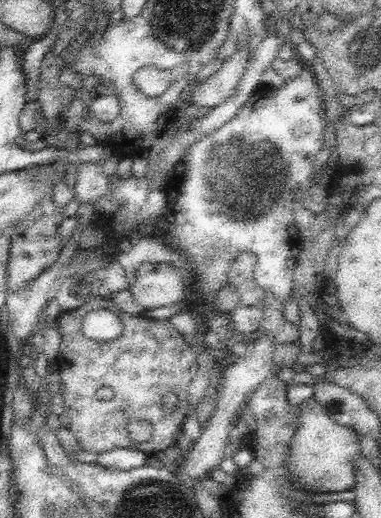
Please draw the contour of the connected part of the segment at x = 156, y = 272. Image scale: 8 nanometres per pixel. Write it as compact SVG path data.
M144 263L136 271L129 292L136 303L150 310L178 306L183 299L185 274L171 264Z

